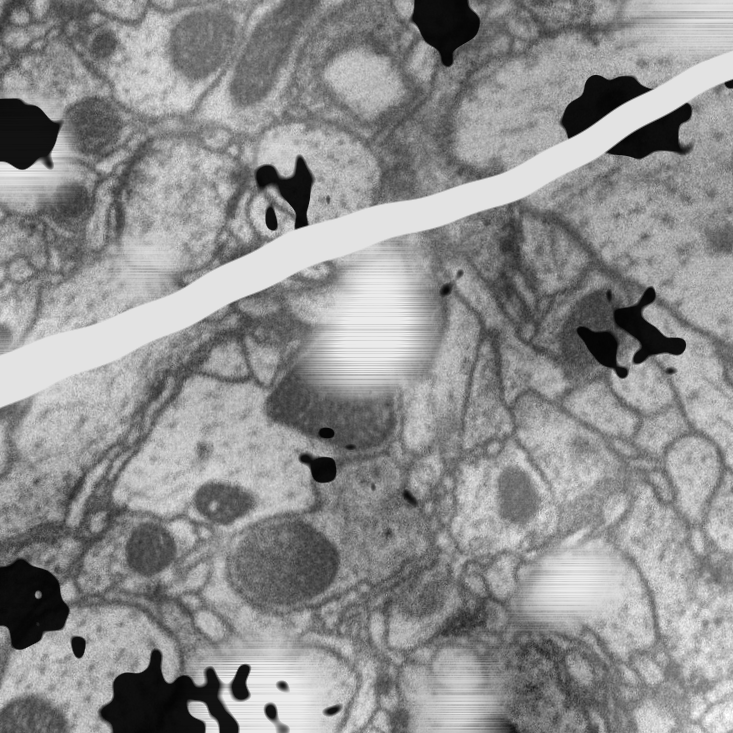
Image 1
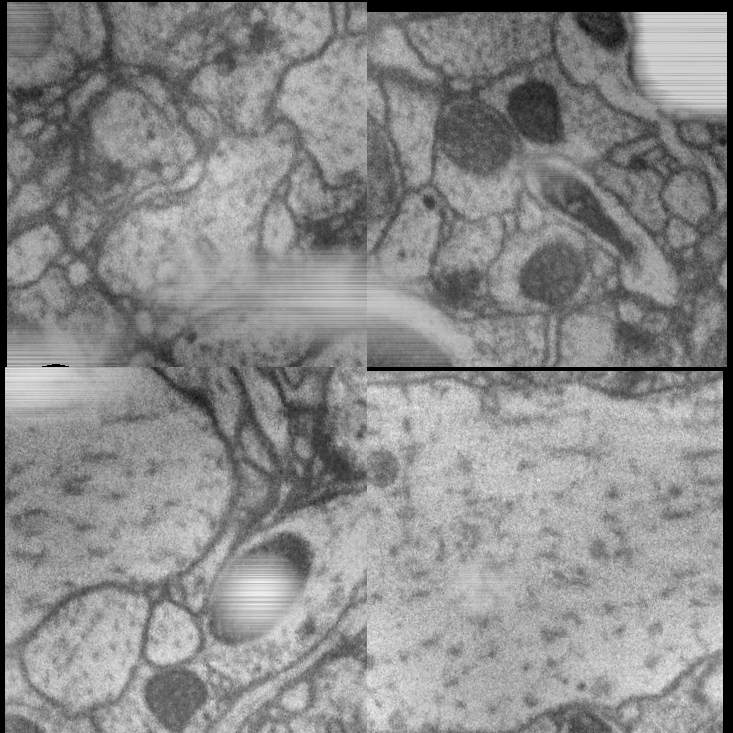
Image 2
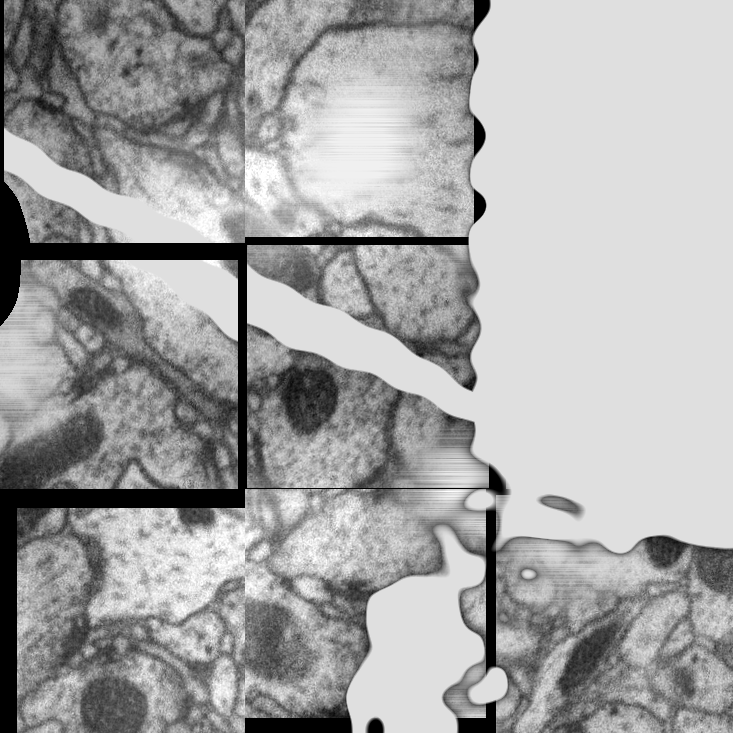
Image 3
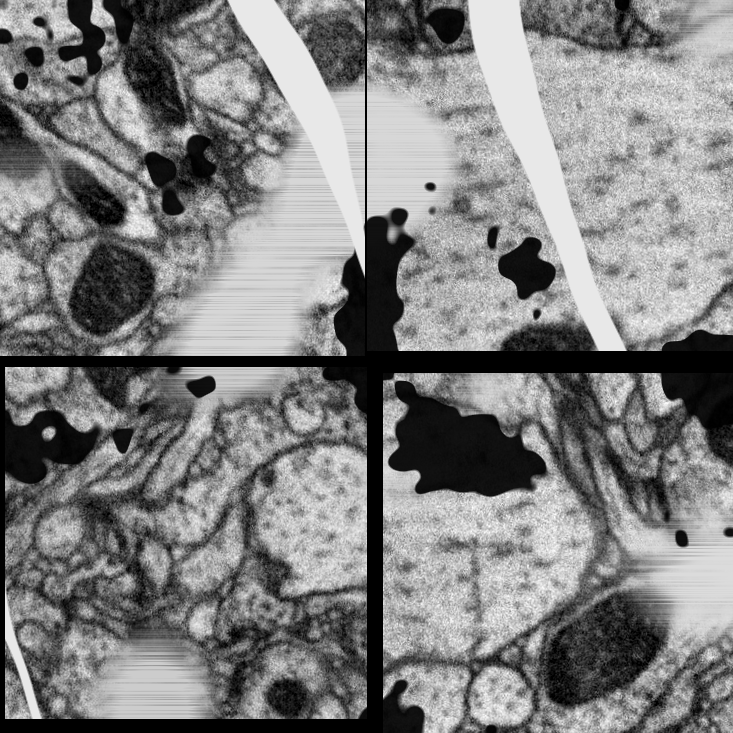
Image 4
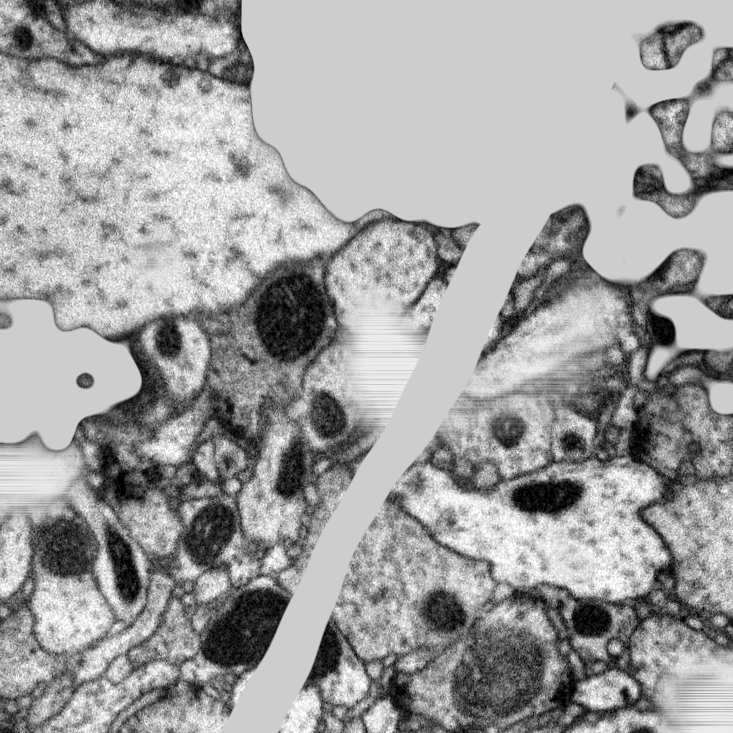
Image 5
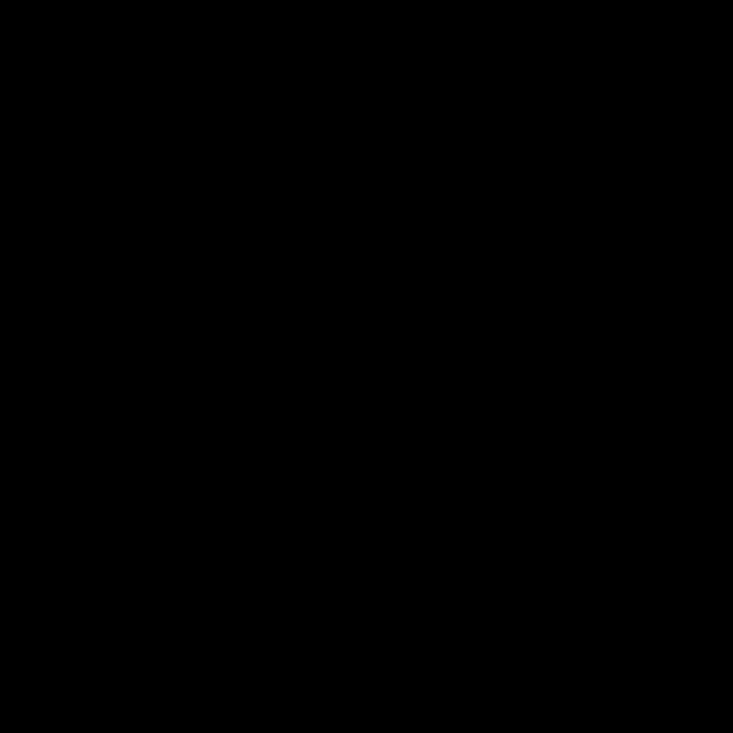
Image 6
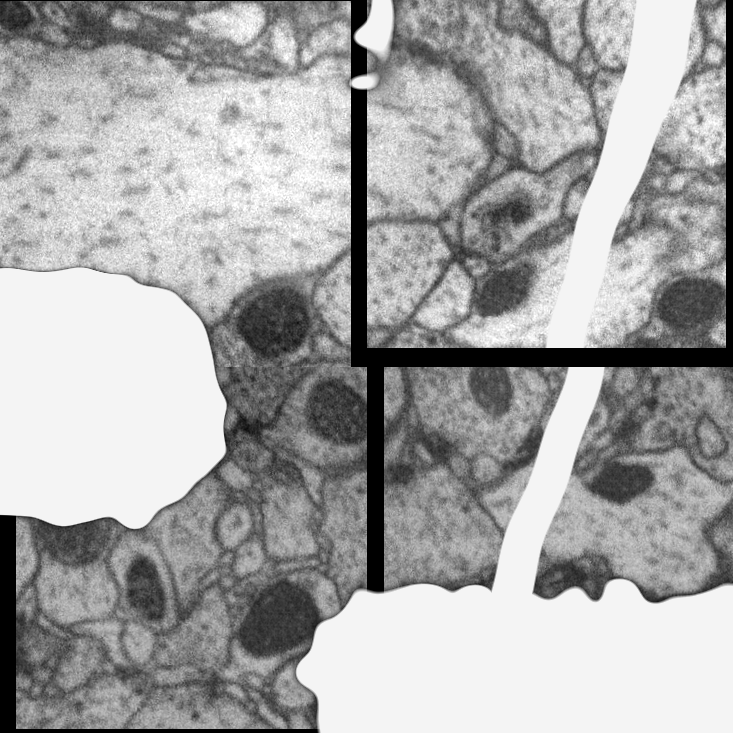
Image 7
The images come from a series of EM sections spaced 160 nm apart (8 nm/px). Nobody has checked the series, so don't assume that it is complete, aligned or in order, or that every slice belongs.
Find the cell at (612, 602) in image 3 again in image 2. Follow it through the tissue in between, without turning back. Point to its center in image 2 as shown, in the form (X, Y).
(639, 188)

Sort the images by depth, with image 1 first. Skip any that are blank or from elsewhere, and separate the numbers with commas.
1, 5, 7, 3, 2, 4

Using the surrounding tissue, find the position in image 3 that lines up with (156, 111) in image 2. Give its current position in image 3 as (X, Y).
(328, 523)

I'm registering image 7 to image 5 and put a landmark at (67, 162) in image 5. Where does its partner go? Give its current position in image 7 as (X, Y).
(67, 150)

